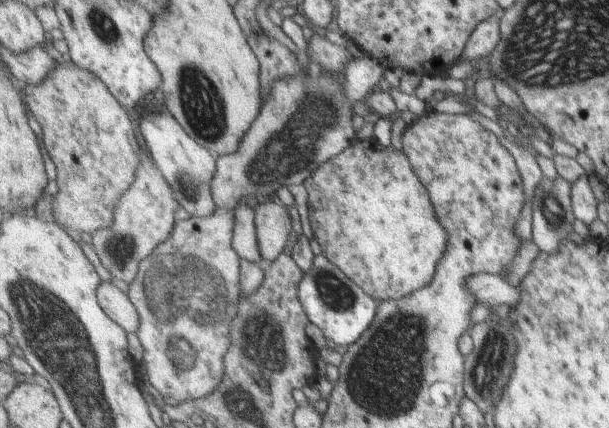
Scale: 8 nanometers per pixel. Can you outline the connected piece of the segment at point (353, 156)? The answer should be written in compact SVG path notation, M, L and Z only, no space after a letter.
M373 138L355 140L340 156L319 166L304 186L310 191L310 224L322 251L377 302L399 301L435 280L451 236L438 220L430 194L404 150L384 147Z

